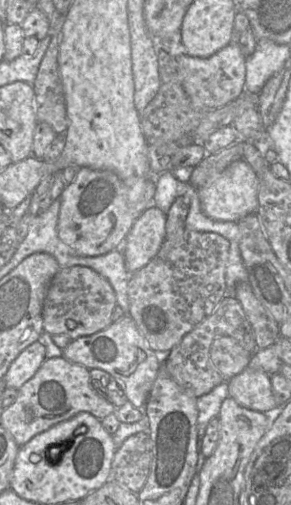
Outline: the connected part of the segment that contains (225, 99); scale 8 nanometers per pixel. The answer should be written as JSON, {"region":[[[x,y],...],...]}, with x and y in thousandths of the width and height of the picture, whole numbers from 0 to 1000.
{"region":[[[804,67],[801,81],[756,101],[715,115],[663,113],[615,95],[601,103],[619,160],[629,176],[649,192],[660,208],[680,218],[739,218],[821,194],[842,180],[845,162],[845,121],[849,115],[832,107],[821,93],[821,69]]]}

